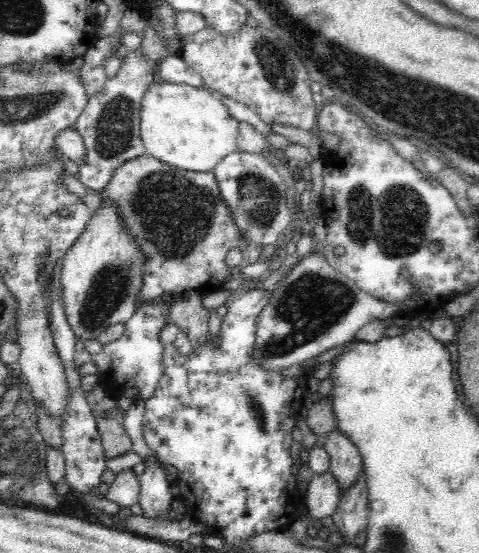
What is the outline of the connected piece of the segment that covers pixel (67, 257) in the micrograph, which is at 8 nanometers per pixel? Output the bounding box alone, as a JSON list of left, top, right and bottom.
[61,201,146,340]

